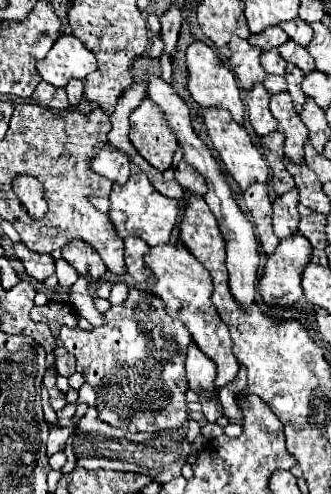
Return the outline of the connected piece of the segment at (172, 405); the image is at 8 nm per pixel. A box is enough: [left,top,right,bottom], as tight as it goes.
[60,289,192,433]

